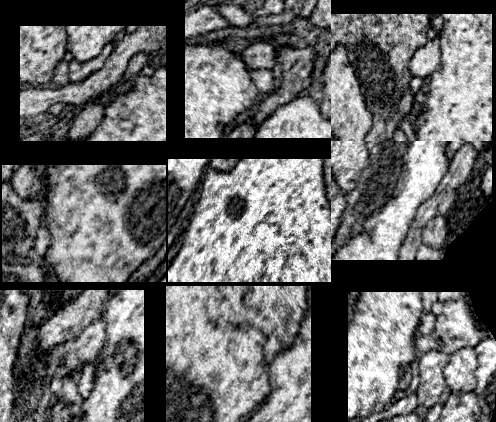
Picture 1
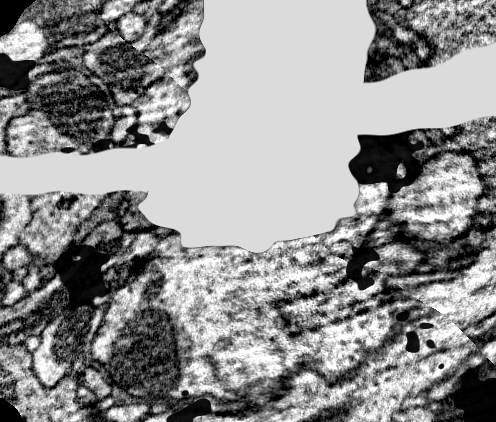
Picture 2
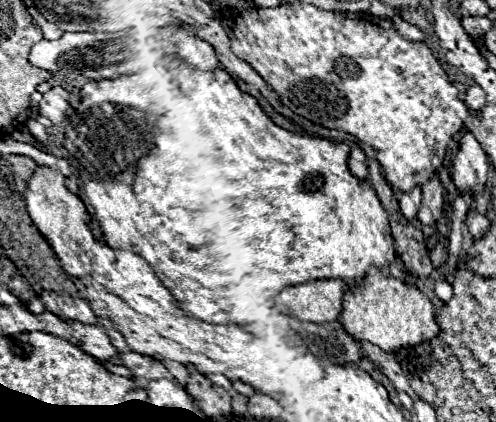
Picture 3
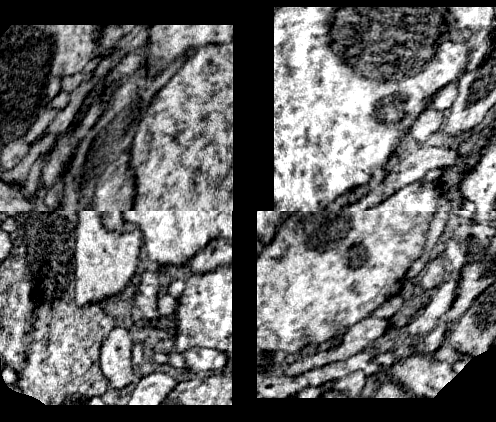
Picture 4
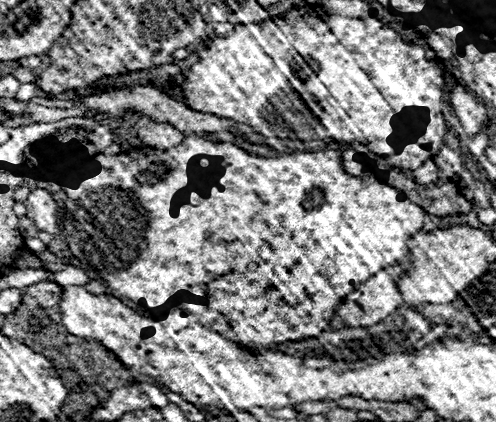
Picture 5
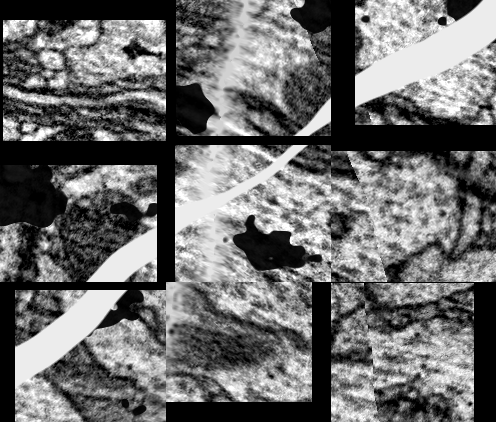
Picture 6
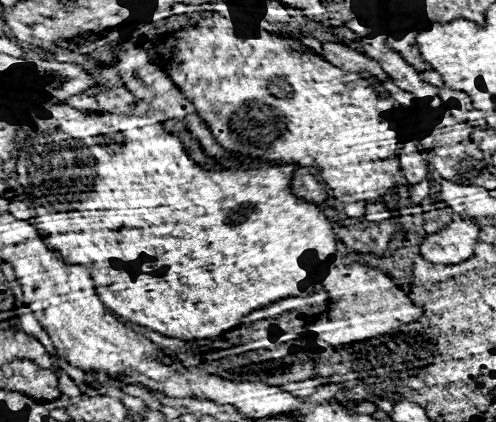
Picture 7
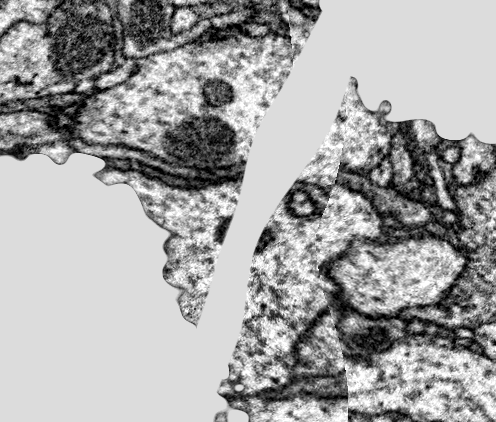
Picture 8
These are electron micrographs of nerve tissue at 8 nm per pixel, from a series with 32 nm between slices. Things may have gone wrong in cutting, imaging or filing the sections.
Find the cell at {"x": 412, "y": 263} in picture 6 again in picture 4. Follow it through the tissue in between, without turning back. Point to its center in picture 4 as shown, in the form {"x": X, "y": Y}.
{"x": 103, "y": 265}

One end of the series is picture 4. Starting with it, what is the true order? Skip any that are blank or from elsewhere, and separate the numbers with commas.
4, 7, 1, 5, 3, 8, 2, 6

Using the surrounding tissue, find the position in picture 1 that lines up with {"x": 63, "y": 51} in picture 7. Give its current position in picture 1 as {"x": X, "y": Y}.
{"x": 29, "y": 387}

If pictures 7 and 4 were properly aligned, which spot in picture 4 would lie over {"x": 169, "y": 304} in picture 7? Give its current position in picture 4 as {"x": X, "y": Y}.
{"x": 180, "y": 110}

